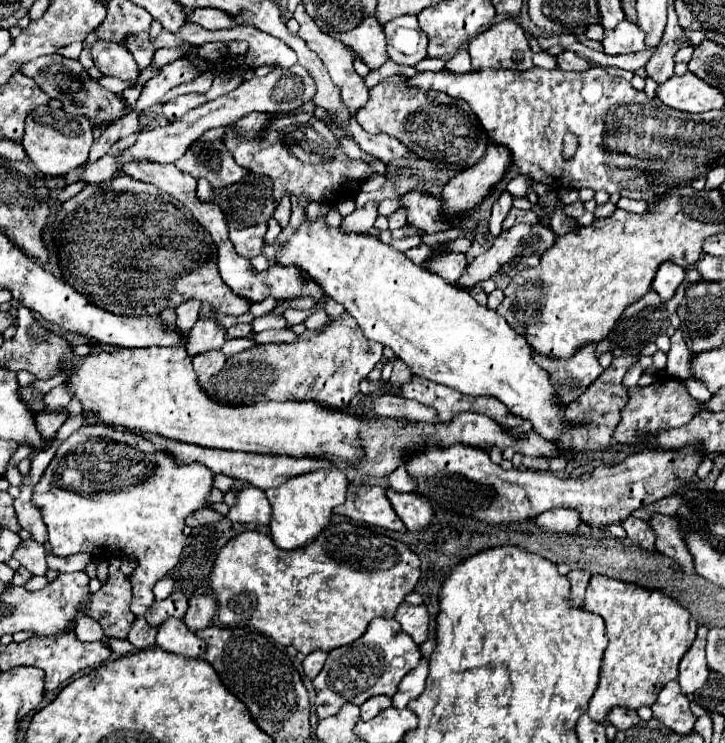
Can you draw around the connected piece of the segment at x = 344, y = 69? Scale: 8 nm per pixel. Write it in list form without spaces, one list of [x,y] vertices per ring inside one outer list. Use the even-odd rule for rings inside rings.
[[[300,2],[298,6],[296,6],[296,10],[294,10],[294,18],[298,20],[298,24],[300,24],[300,38],[308,44],[308,46],[312,46],[312,50],[320,56],[320,60],[324,62],[324,66],[328,68],[328,72],[330,72],[330,78],[336,82],[336,86],[340,86],[340,96],[342,96],[342,102],[344,102],[344,106],[348,106],[348,112],[354,116],[356,114],[356,110],[360,110],[360,108],[364,108],[364,102],[368,102],[368,88],[366,88],[366,84],[364,84],[364,80],[362,80],[362,76],[358,76],[356,72],[354,72],[354,66],[352,66],[352,62],[354,62],[354,54],[352,54],[352,50],[348,50],[348,48],[344,48],[338,40],[334,40],[334,38],[330,38],[328,34],[324,34],[318,26],[316,26],[316,22],[312,22],[312,18],[308,18],[308,14],[306,14],[306,10],[304,10],[304,2]]]

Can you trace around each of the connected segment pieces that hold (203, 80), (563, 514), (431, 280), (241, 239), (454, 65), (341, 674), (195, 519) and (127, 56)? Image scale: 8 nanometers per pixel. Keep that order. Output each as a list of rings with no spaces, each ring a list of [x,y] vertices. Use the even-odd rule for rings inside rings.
[[[206,71],[192,82],[184,83],[171,89],[161,98],[160,103],[166,103],[177,98],[178,96],[192,92],[205,93],[211,88],[214,79],[215,76],[212,74],[212,72]]]
[[[568,508],[546,510],[536,518],[536,524],[552,532],[576,532],[576,528],[580,526],[580,514]]]
[[[324,216],[316,220],[304,218],[298,230],[280,244],[276,262],[304,270],[332,300],[346,308],[368,340],[392,348],[394,354],[408,364],[412,374],[450,386],[466,396],[494,396],[504,402],[512,414],[530,420],[534,430],[544,438],[560,438],[564,408],[552,396],[554,388],[548,374],[532,360],[532,348],[526,338],[516,334],[500,314],[488,306],[480,306],[468,290],[460,290],[424,266],[414,264],[402,252],[380,242],[378,236],[348,234],[340,230],[340,226],[330,228]]]
[[[260,224],[260,226],[250,226],[250,228],[244,228],[244,230],[232,230],[230,240],[234,244],[234,250],[240,256],[254,258],[262,252],[264,234],[266,234],[266,224]]]
[[[460,50],[458,54],[454,54],[450,60],[446,60],[444,68],[448,72],[456,72],[456,74],[470,72],[470,56],[468,56],[468,50]]]
[[[374,618],[360,640],[328,652],[324,668],[314,678],[314,708],[318,718],[336,714],[348,702],[360,706],[378,694],[394,696],[400,680],[418,666],[420,658],[420,648],[412,642],[412,638],[408,638],[408,634],[404,634],[404,630],[400,630],[400,624],[394,618]]]
[[[200,508],[200,510],[192,512],[192,516],[188,516],[188,518],[186,518],[186,524],[188,524],[188,526],[200,526],[200,524],[216,522],[216,518],[220,520],[220,518],[224,518],[224,516],[216,514],[216,512],[214,512],[214,510],[210,510],[210,508]]]
[[[94,42],[92,60],[94,66],[108,76],[118,76],[134,84],[138,80],[138,66],[132,54],[114,42]]]

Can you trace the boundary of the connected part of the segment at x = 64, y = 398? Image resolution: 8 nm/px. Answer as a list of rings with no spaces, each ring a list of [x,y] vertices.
[[[60,384],[60,386],[52,388],[52,390],[46,394],[46,404],[48,404],[50,410],[58,412],[58,410],[64,410],[64,408],[68,406],[70,398],[72,398],[72,394],[68,392],[66,384]]]

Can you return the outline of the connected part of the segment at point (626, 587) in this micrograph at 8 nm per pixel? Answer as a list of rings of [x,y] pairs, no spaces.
[[[596,574],[590,578],[584,610],[600,614],[604,618],[606,636],[608,636],[608,648],[604,650],[600,680],[598,680],[594,696],[590,698],[588,716],[596,722],[602,722],[606,712],[614,706],[624,706],[632,710],[640,706],[652,706],[658,698],[658,692],[664,688],[664,684],[678,678],[678,662],[684,656],[684,652],[692,646],[696,638],[698,622],[690,616],[690,612],[684,606],[680,606],[674,598],[666,596],[664,592],[648,590],[642,586],[636,586],[634,582],[620,582],[602,574]]]

